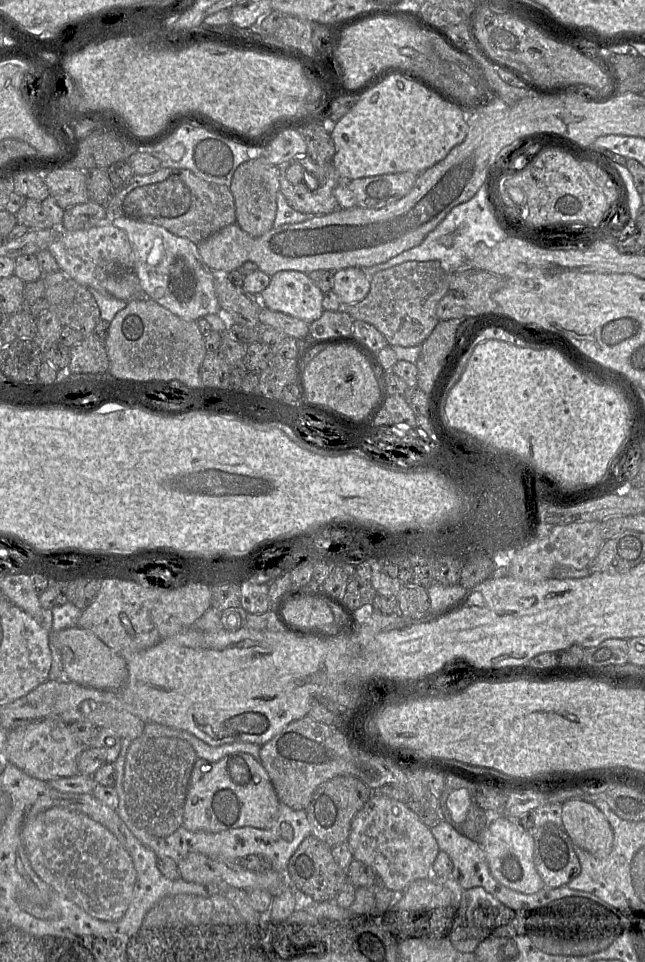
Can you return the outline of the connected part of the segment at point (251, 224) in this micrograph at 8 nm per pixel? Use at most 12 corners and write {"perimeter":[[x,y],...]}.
{"perimeter":[[240,164],[230,191],[236,223],[252,237],[273,227],[279,169]]}

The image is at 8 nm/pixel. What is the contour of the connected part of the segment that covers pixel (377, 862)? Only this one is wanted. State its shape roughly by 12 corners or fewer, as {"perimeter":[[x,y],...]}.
{"perimeter":[[373,791],[347,842],[394,893],[440,851],[406,804]]}

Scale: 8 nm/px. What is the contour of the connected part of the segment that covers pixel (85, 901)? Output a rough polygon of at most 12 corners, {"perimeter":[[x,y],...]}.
{"perimeter":[[83,813],[23,826],[33,870],[95,918],[124,915],[137,872]]}

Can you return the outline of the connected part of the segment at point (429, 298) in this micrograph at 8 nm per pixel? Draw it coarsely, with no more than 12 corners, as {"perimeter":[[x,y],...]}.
{"perimeter":[[439,261],[376,273],[344,307],[389,346],[422,344],[448,293]]}

